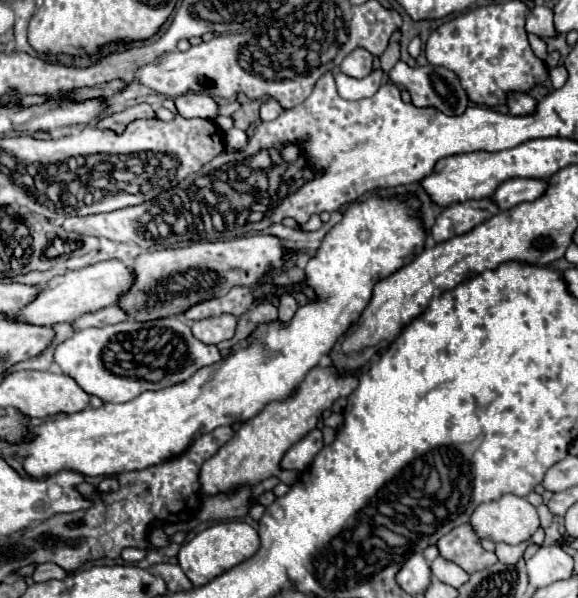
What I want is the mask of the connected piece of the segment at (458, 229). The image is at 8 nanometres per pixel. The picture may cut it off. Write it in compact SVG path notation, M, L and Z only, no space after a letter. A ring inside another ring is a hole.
M492 199L452 203L438 215L438 219L432 227L432 237L438 243L448 241L456 235L464 235L466 231L474 229L478 223L484 223L486 219L494 217L496 213L498 213L498 207Z

